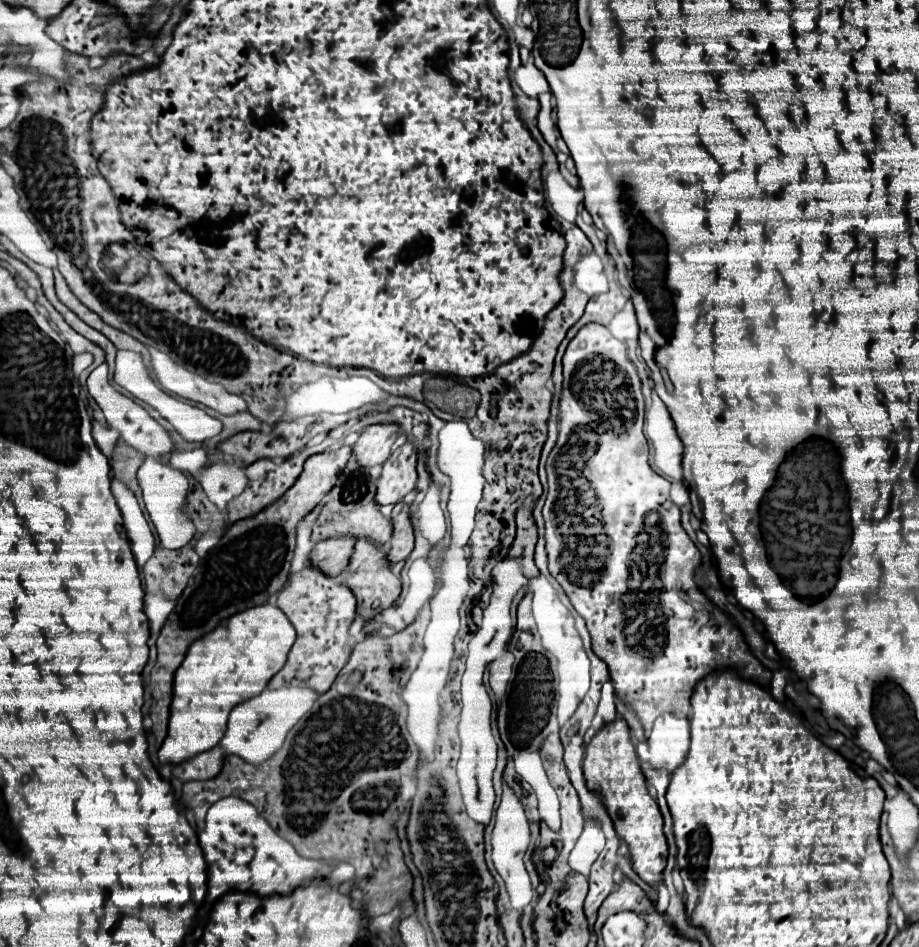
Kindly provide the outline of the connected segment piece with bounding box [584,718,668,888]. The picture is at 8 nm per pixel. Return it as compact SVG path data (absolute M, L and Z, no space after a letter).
M616 718L594 734L592 742L586 746L584 778L586 786L604 798L602 802L614 822L614 830L618 838L628 846L634 872L644 882L658 888L668 856L668 844L662 832L662 814L656 800L652 800L652 796L648 794L648 784L640 770L640 762L624 720Z

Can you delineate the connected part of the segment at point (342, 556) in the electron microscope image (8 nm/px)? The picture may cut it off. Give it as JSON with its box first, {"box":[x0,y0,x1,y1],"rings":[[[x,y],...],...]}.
{"box":[308,540,356,578],"rings":[[[322,540],[308,554],[308,564],[334,578],[342,570],[346,570],[354,542],[356,540]]]}

